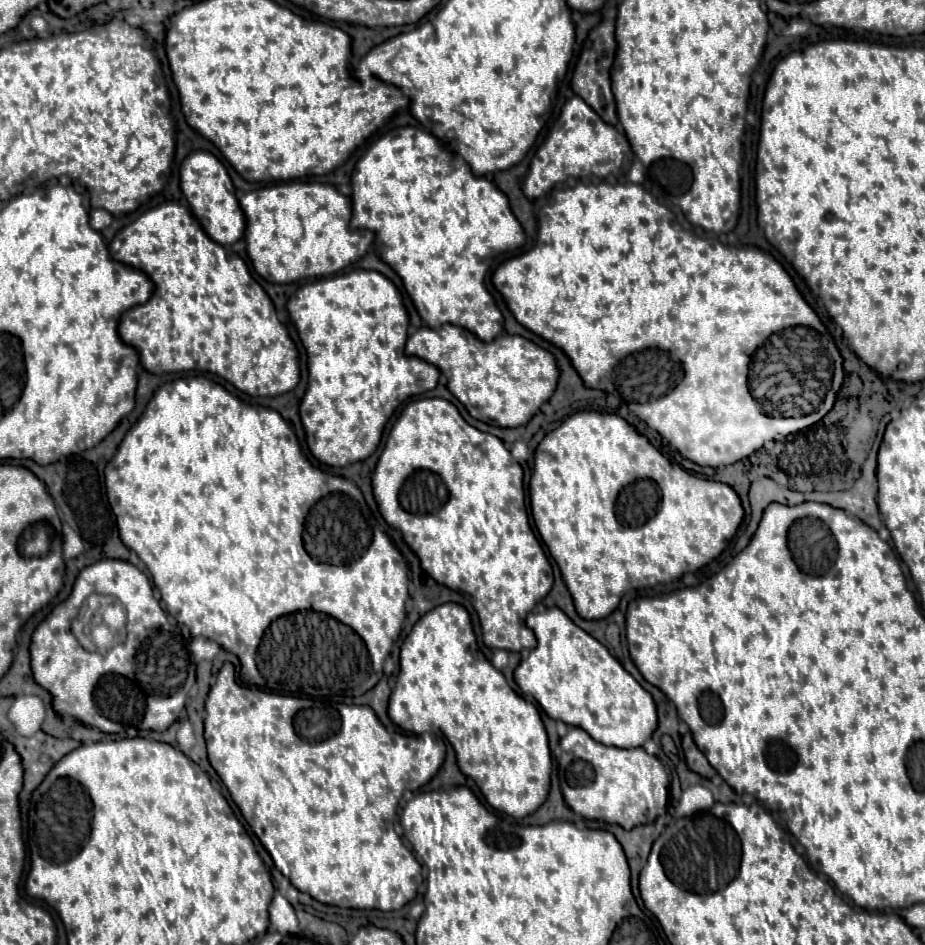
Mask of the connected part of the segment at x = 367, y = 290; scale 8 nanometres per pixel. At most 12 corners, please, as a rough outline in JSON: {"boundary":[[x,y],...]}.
{"boundary":[[376,271],[306,283],[300,419],[330,467],[364,461],[434,365]]}

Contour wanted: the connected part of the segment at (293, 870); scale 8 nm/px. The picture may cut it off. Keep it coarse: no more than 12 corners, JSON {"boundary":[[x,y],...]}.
{"boundary":[[206,697],[208,761],[312,899],[402,909],[446,745],[366,705]]}

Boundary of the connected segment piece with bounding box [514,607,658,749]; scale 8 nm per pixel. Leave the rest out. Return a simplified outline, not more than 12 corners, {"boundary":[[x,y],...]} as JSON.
{"boundary":[[558,607],[514,681],[594,741],[642,747],[652,695]]}

